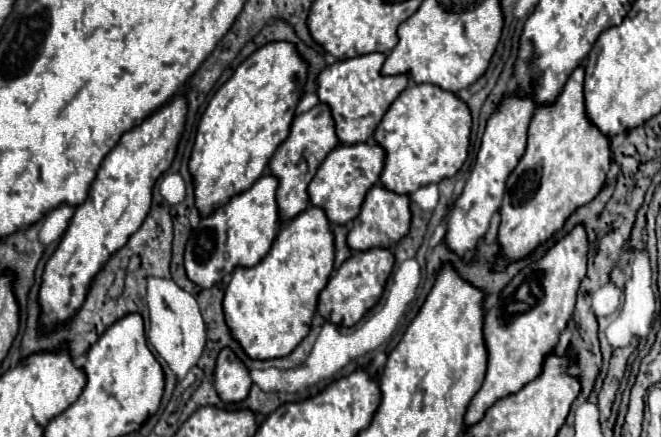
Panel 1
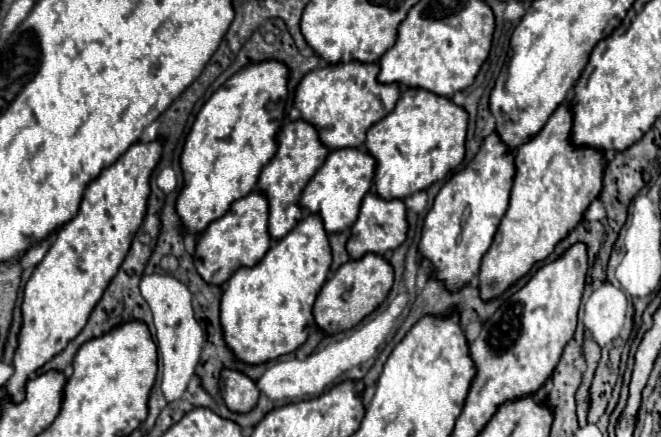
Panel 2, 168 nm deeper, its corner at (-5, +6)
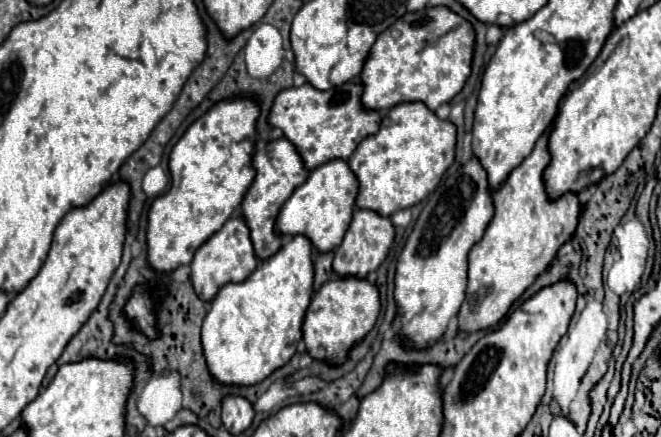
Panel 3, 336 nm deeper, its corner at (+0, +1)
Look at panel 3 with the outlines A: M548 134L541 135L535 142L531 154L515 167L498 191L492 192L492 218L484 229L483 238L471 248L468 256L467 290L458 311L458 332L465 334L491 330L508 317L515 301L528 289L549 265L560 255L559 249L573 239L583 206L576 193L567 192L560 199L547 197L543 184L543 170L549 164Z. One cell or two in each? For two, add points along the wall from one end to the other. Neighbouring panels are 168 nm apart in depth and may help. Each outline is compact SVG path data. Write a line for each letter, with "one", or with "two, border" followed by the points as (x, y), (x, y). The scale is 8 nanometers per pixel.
A: one

